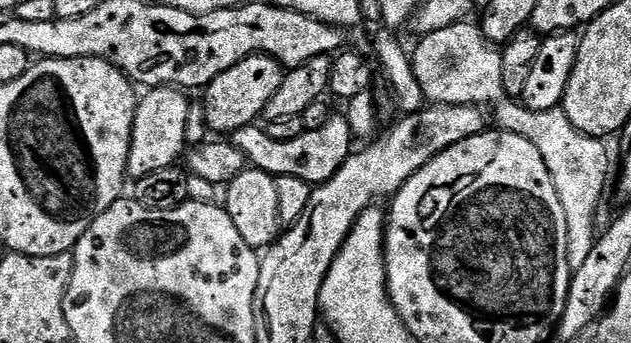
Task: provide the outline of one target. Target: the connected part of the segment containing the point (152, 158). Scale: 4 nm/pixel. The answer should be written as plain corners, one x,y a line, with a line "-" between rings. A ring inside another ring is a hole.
156,86
139,97
126,169
131,179
148,176
148,172
160,172
160,168
168,168
179,161
182,149
184,154
188,146
185,129
190,104
191,99
181,89
172,86

